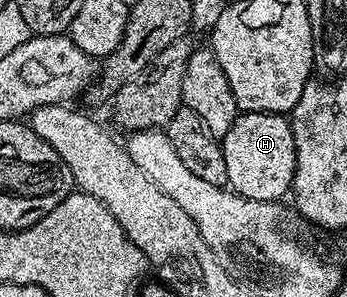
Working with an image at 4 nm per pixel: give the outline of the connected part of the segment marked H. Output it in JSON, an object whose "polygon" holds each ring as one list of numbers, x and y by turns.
{"polygon":[[238,112,235,123,231,123,231,131,227,131,227,135,220,138,219,144,223,151,225,180,228,188,232,189,234,193,256,201,280,202,281,196,284,193,286,196,292,190,295,175,295,139,288,116,279,113]]}

